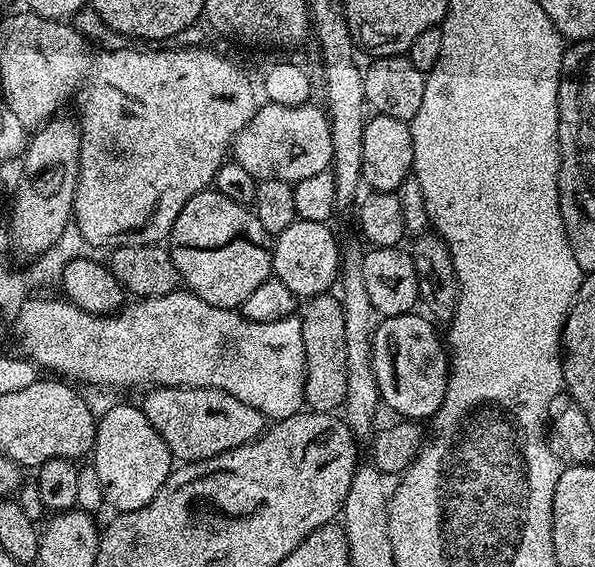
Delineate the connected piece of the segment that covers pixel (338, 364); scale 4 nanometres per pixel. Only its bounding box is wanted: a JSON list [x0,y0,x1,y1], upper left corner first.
[298,294,346,413]

